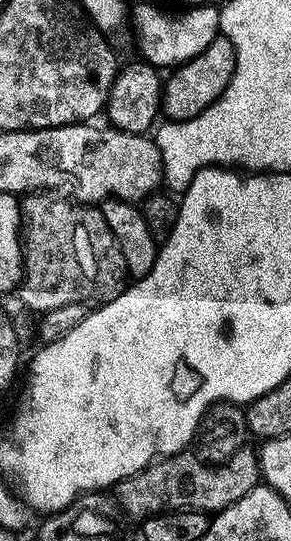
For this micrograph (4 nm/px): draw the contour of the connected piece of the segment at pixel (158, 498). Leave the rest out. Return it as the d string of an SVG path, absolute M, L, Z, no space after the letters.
M254 447L239 448L237 454L233 454L225 464L208 464L200 460L194 451L184 450L174 456L156 459L137 474L119 481L117 503L136 522L161 512L177 512L180 509L218 514L233 502L245 498L245 494L256 488L260 480L259 457Z

